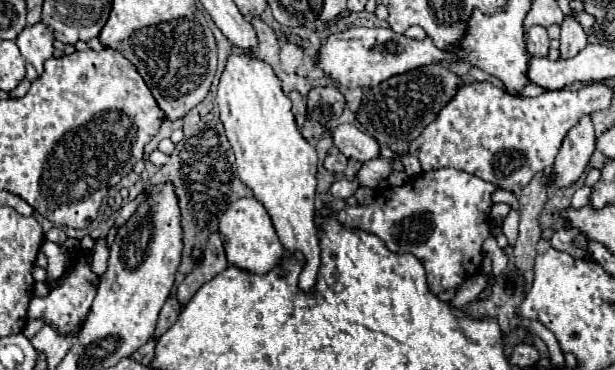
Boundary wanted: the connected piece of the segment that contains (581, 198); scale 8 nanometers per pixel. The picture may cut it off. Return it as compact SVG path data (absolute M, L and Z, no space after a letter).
M582 186L576 190L574 198L572 198L572 206L574 208L582 208L590 202L590 196L592 196L592 186Z

